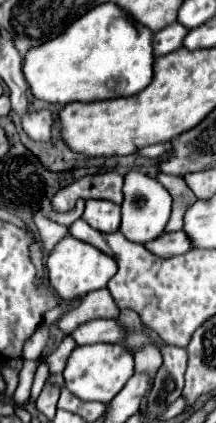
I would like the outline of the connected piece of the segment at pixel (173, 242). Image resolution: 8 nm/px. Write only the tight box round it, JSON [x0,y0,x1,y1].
[143,232,193,258]

